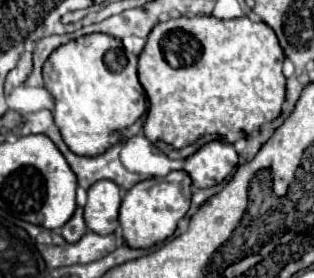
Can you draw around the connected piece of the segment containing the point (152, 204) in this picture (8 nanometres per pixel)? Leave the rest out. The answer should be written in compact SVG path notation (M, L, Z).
M183 170L171 172L165 178L149 178L135 184L123 198L119 210L119 224L123 228L123 240L129 248L151 248L177 230L179 220L189 210L191 200L191 178Z

